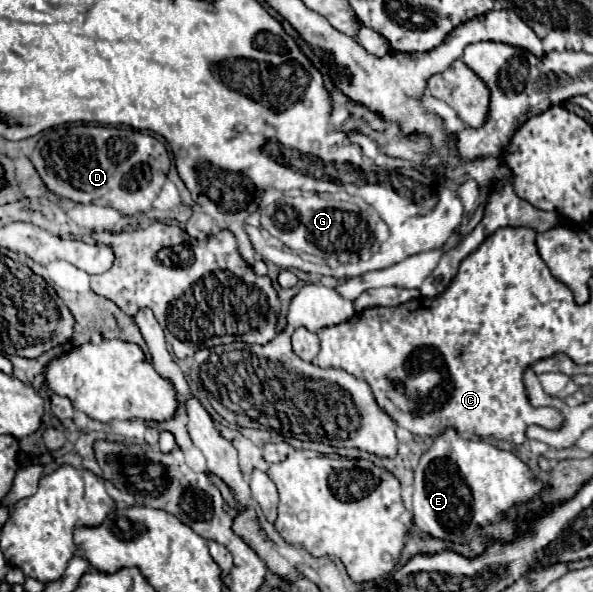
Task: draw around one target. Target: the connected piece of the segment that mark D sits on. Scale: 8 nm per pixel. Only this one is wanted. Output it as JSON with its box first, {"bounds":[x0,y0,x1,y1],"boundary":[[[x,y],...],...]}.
{"bounds":[31,125,169,215],"boundary":[[[61,125],[45,131],[31,161],[43,183],[61,197],[77,203],[109,205],[123,215],[149,211],[169,173],[169,155],[161,141],[131,127]]]}

